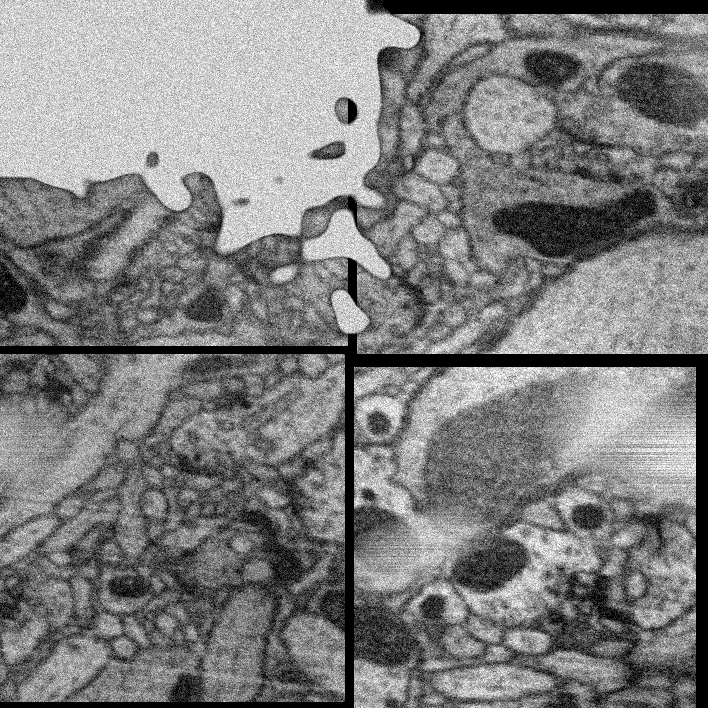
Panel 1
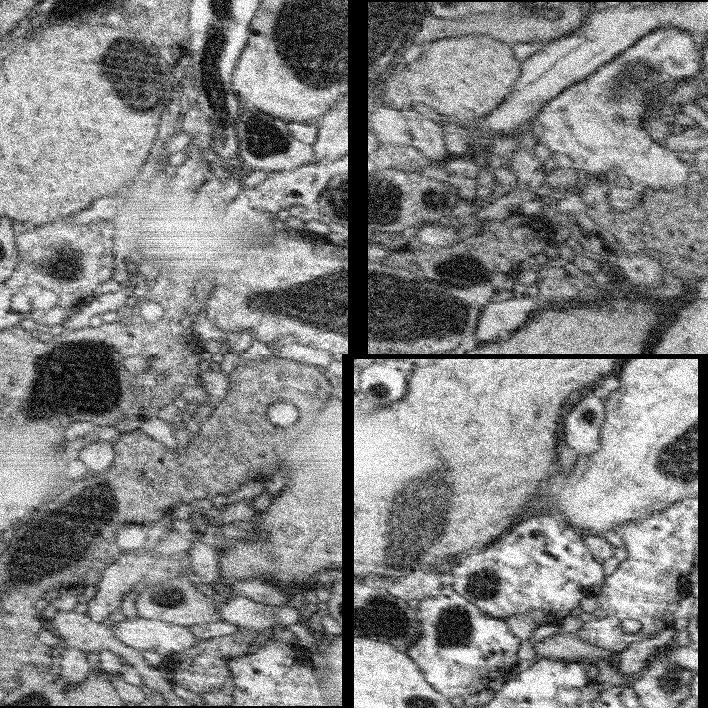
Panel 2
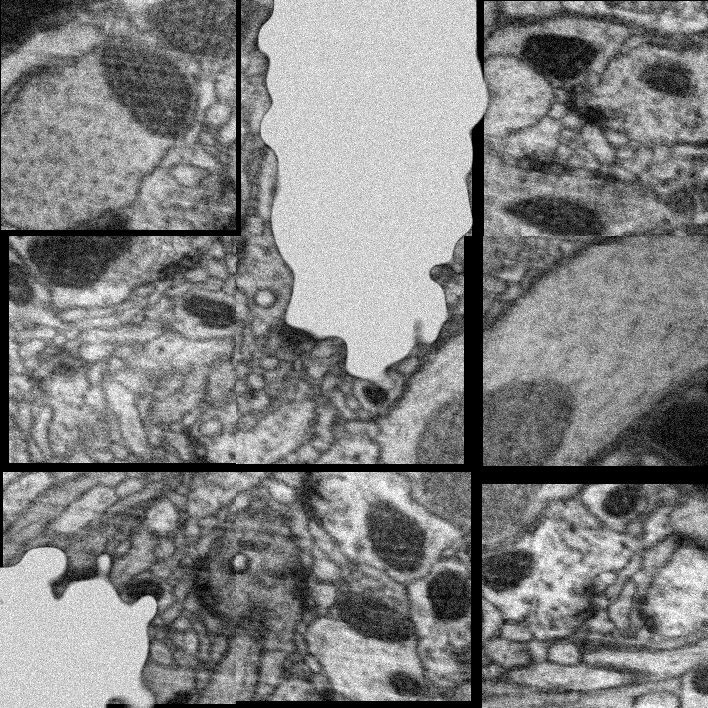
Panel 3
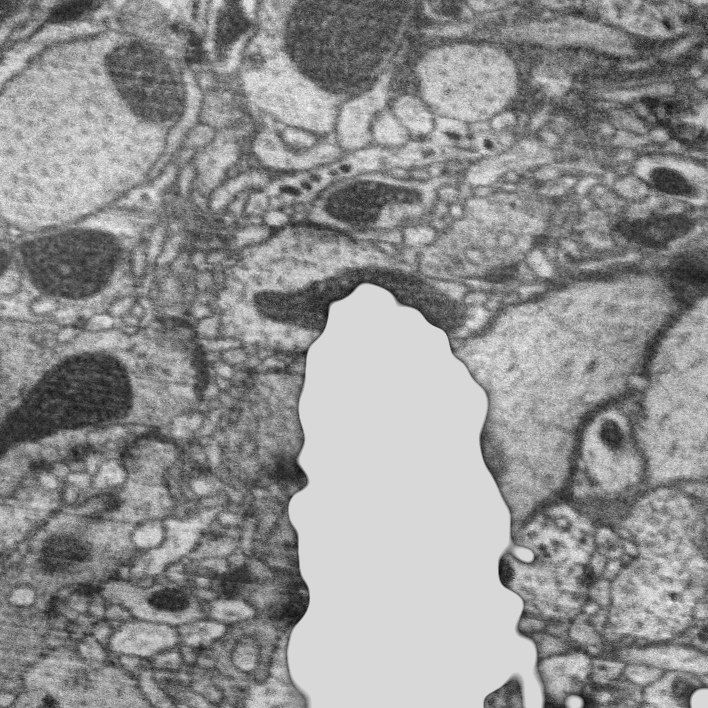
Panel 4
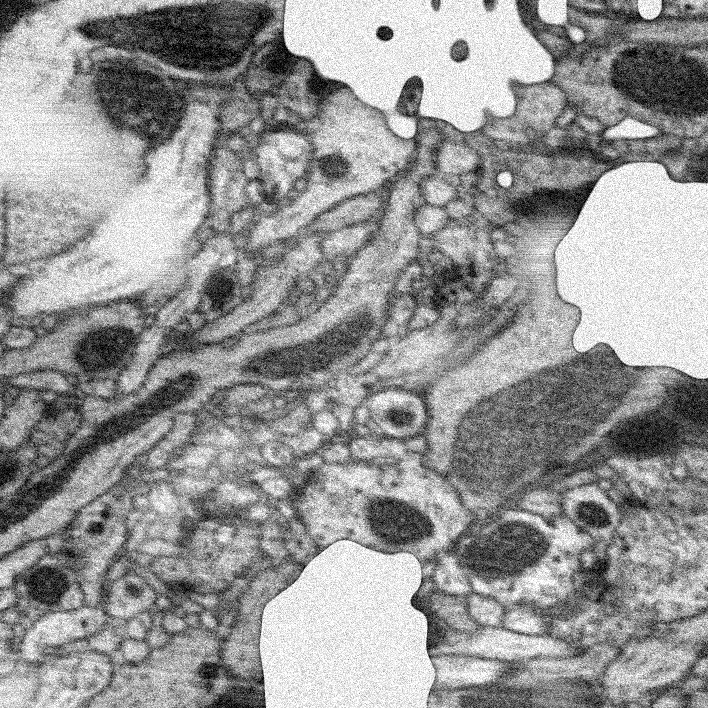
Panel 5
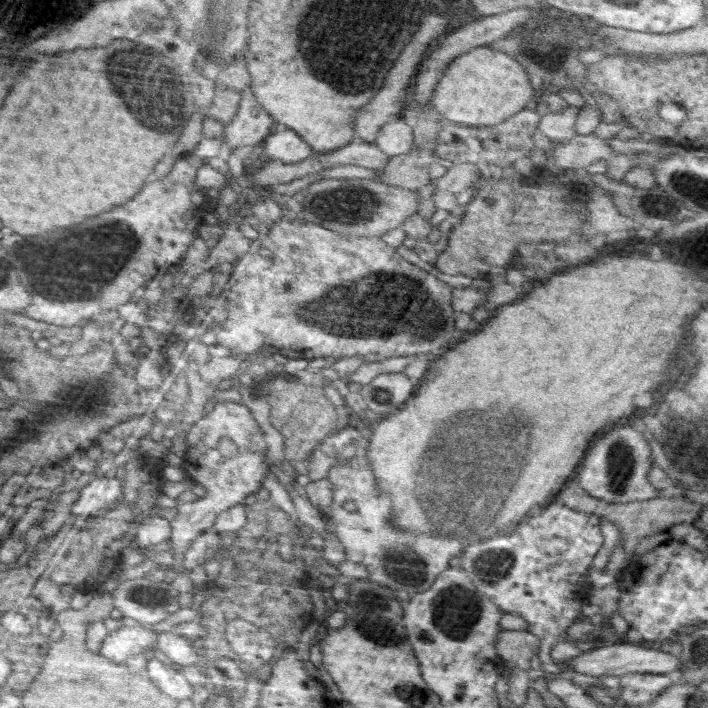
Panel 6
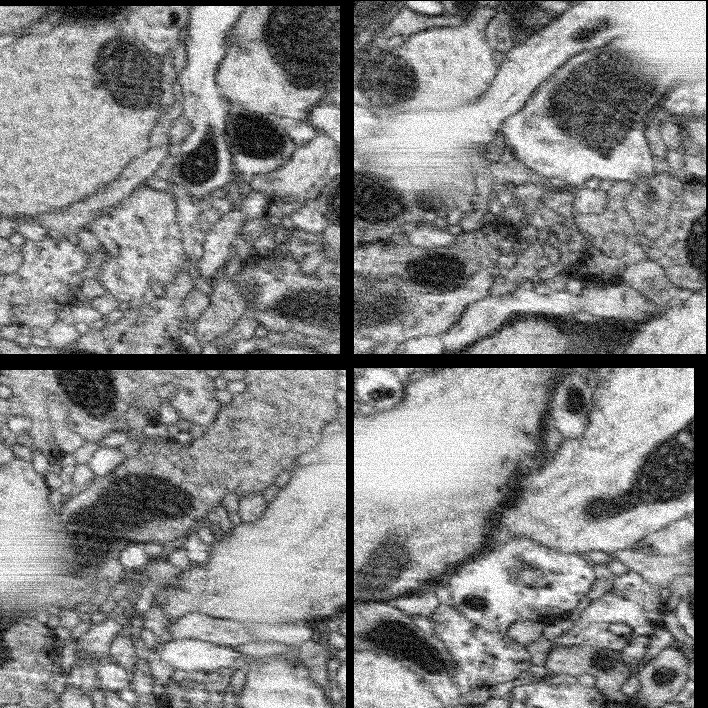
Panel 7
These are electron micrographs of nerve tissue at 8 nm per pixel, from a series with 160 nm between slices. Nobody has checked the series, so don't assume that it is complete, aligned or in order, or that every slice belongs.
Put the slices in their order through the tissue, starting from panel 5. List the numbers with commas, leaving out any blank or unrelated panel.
5, 1, 3, 6, 4, 2, 7

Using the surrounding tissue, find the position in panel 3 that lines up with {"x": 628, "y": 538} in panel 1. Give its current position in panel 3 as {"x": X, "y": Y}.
{"x": 651, "y": 536}

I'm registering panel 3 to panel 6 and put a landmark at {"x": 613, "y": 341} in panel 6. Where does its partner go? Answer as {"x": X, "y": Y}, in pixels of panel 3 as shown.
{"x": 623, "y": 334}

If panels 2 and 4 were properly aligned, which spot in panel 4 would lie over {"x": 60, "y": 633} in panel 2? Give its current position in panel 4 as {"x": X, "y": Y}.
{"x": 73, "y": 635}

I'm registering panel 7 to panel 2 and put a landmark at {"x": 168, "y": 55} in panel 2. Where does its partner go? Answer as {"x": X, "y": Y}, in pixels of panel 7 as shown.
{"x": 159, "y": 62}

